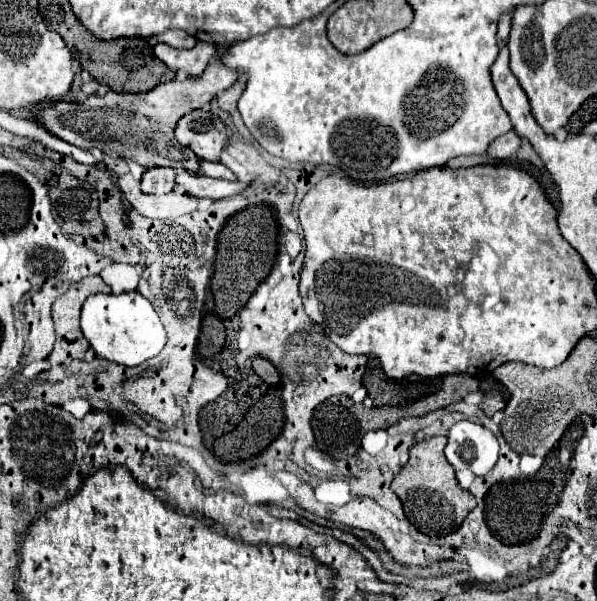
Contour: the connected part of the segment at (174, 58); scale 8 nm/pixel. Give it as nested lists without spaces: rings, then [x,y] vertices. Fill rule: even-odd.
[[[198,41],[192,49],[174,49],[166,43],[158,43],[154,47],[154,55],[172,71],[184,73],[188,77],[200,77],[216,55],[216,45]]]

